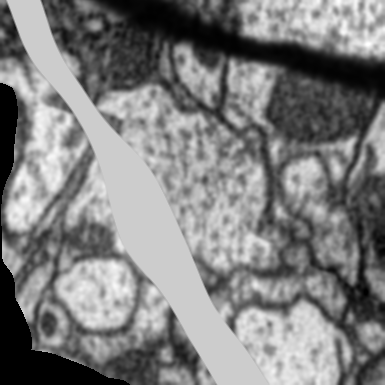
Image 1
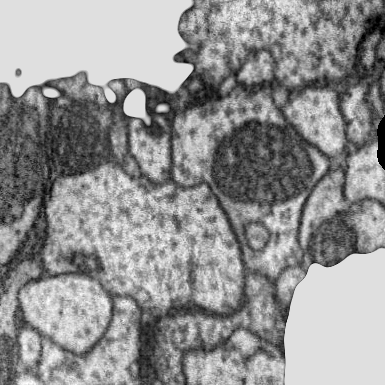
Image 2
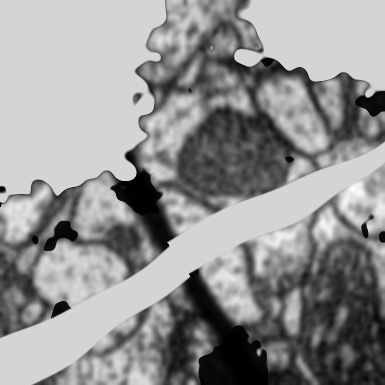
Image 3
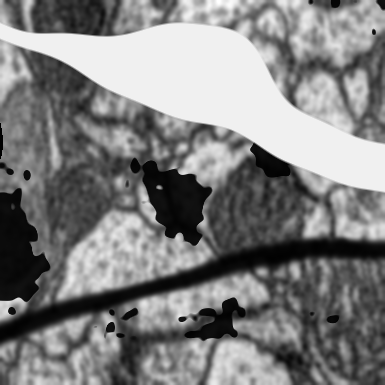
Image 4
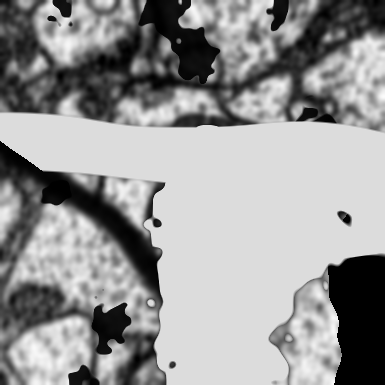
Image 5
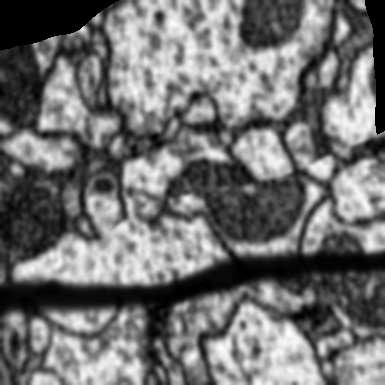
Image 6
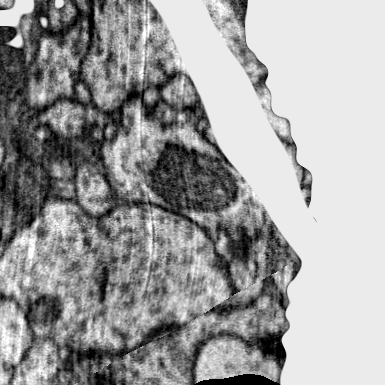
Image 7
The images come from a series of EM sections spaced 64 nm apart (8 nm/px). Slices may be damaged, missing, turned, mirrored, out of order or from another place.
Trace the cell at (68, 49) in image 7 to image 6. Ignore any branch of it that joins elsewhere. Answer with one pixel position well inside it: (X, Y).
(63, 110)

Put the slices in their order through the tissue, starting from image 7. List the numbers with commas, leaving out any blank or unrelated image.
7, 4, 3, 6, 2, 1, 5

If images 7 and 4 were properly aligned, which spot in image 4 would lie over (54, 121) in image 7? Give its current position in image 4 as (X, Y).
(116, 142)

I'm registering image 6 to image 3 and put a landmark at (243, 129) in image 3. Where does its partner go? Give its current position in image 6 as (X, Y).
(219, 177)

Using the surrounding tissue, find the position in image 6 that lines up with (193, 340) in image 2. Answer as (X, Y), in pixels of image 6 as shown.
(203, 317)

